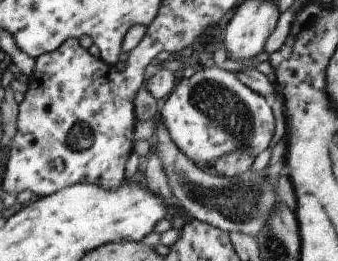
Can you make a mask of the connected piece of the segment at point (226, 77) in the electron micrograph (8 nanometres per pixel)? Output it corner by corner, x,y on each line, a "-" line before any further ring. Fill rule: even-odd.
215,67
199,70
187,79
179,78
174,88
159,103
157,117
165,126
173,143
192,162
213,162
222,155
246,148
254,158
267,148
274,132
274,118
270,111
270,100
247,86
244,86
232,71
218,70

